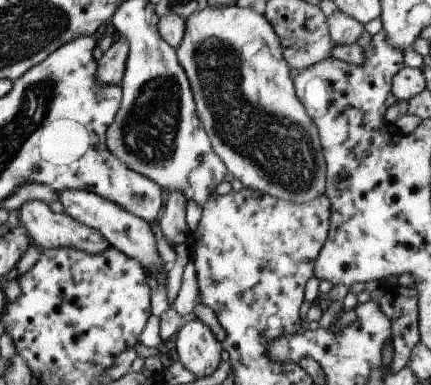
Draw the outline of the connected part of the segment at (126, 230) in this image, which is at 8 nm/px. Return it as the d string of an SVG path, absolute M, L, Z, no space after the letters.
M63 190L57 194L65 214L84 226L95 228L108 241L109 246L134 259L142 267L147 278L152 278L159 286L165 286L167 269L158 254L150 223L125 211L117 204L85 190Z

